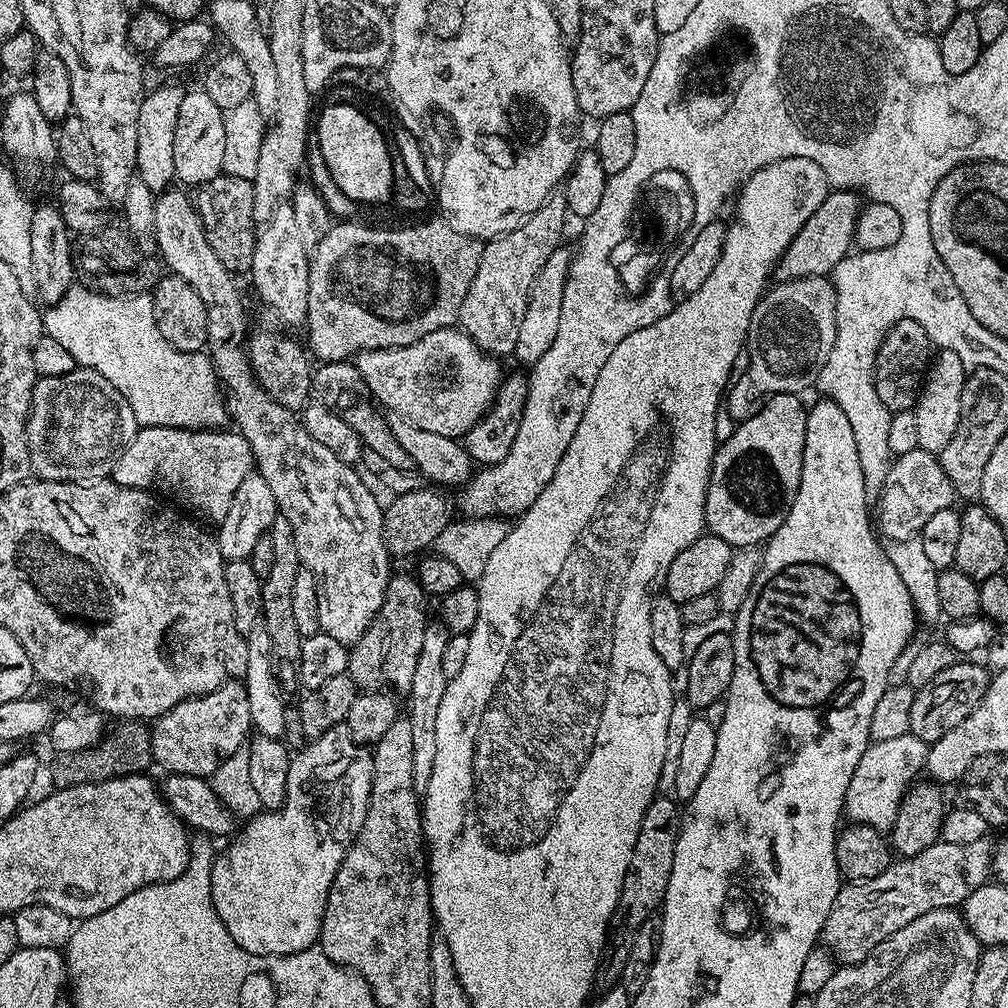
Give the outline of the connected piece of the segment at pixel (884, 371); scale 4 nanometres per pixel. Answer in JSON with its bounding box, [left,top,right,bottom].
[874,320,934,412]

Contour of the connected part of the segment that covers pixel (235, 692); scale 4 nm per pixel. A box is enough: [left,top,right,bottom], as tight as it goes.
[150,679,253,778]

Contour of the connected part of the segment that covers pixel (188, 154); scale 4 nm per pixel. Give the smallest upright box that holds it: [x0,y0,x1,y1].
[174,90,226,186]

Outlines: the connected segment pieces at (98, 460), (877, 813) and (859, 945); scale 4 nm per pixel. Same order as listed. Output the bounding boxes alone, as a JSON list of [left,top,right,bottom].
[[28,367,138,482],[843,734,929,833],[823,838,993,965]]

